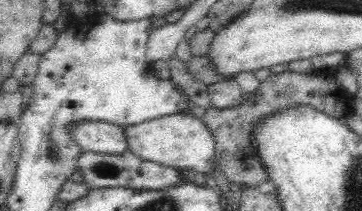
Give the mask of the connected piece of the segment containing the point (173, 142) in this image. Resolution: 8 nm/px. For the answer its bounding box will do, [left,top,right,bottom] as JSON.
[123,111,216,174]

